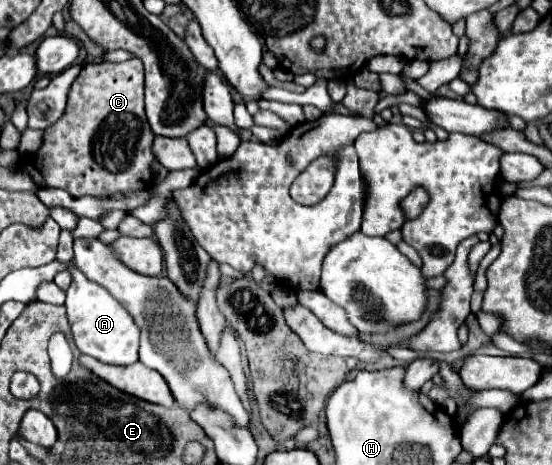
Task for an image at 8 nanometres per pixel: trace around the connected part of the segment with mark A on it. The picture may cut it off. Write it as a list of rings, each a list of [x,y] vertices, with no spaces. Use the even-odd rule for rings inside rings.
[[[69,267],[73,281],[67,289],[67,317],[71,325],[71,333],[75,339],[75,345],[79,347],[81,353],[91,355],[103,363],[111,365],[131,365],[135,363],[137,351],[139,351],[139,327],[131,319],[131,315],[121,307],[107,289],[103,289],[97,283],[91,283],[81,271],[75,267]]]

